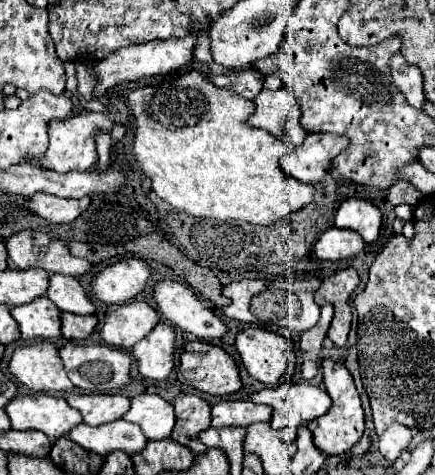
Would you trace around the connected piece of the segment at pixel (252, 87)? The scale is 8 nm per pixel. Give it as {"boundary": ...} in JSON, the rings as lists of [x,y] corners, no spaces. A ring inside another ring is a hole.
{"boundary":[[[253,68],[241,70],[239,74],[213,74],[209,80],[215,86],[227,88],[227,90],[231,90],[247,100],[253,100],[263,88],[263,74],[253,70]]]}

